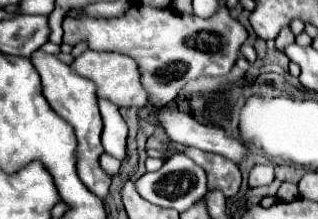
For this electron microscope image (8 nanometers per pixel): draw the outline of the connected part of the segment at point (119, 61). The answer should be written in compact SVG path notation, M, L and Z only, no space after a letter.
M88 49L86 53L82 53L74 63L72 69L94 81L98 87L98 97L106 97L112 103L116 103L118 107L144 107L150 103L150 95L148 91L144 91L142 83L140 83L140 71L136 67L136 61L132 61L128 55L120 55L120 53L110 53L110 51L92 51Z

